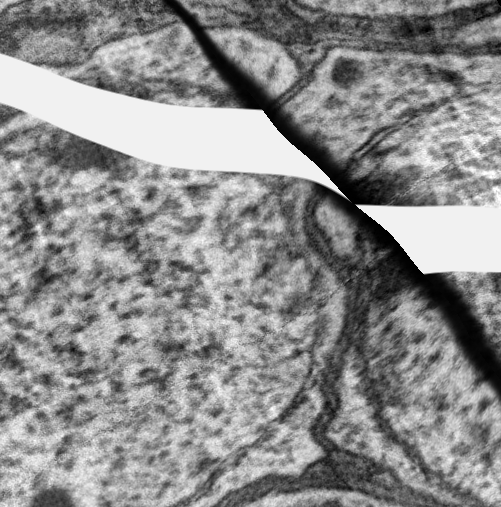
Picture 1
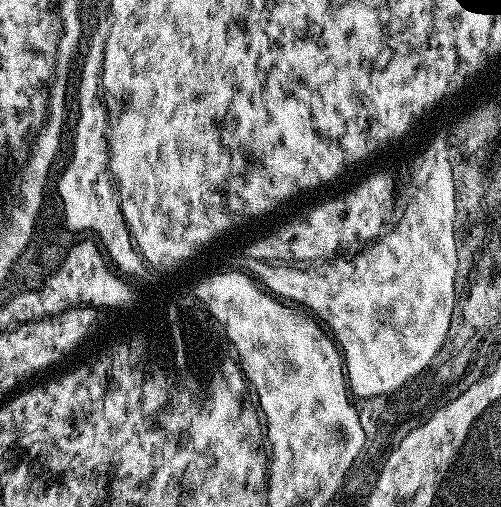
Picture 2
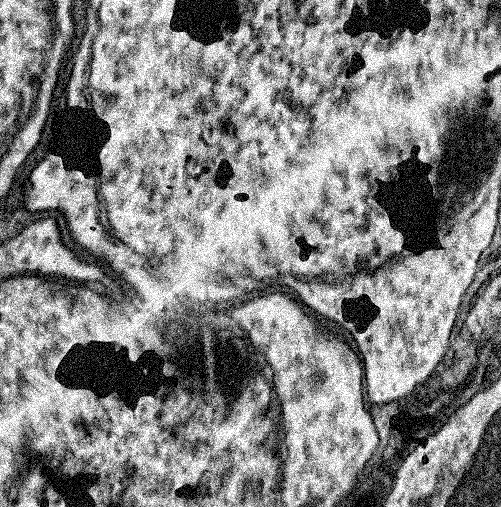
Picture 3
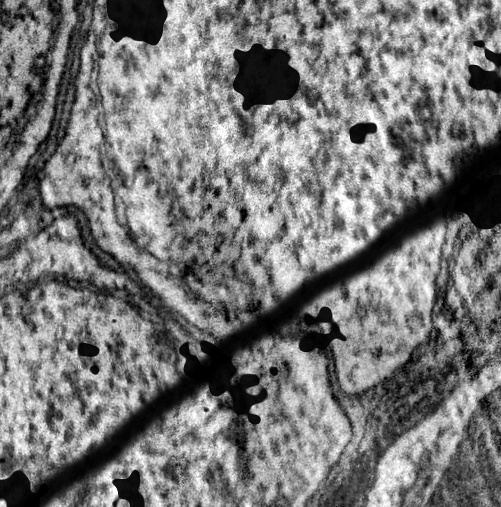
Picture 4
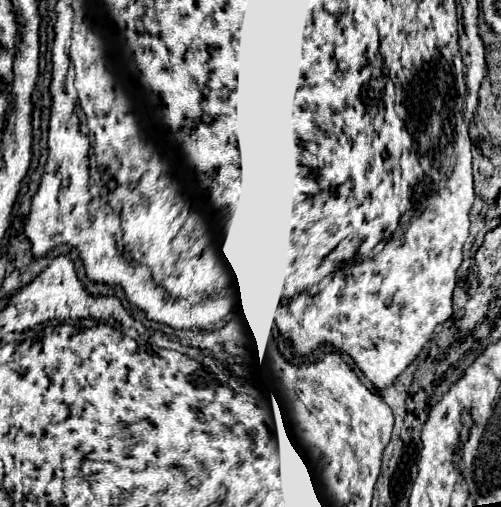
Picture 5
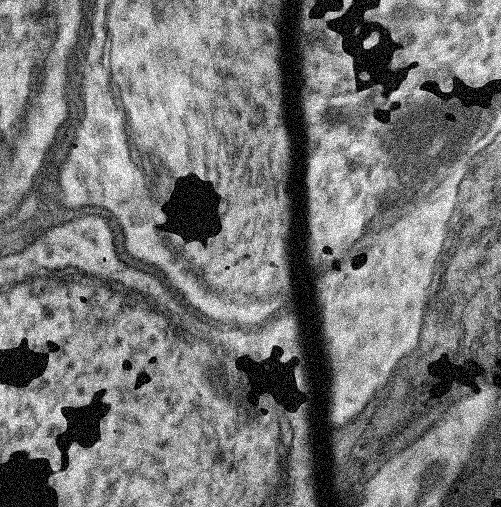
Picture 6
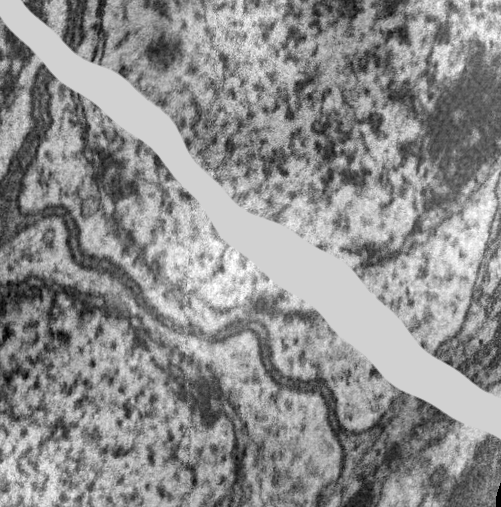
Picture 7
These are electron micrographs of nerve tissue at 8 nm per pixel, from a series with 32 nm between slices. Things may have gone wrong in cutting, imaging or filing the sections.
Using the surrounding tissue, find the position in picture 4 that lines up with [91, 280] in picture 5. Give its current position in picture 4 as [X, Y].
[99, 250]

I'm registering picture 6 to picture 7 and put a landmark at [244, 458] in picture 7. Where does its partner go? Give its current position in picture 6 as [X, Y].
[288, 458]

